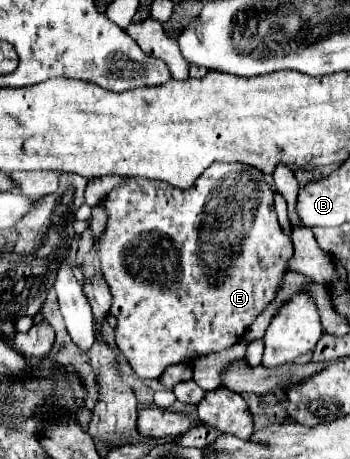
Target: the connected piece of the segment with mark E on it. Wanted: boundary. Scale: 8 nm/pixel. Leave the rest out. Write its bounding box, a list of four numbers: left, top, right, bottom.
[81,164,293,378]

